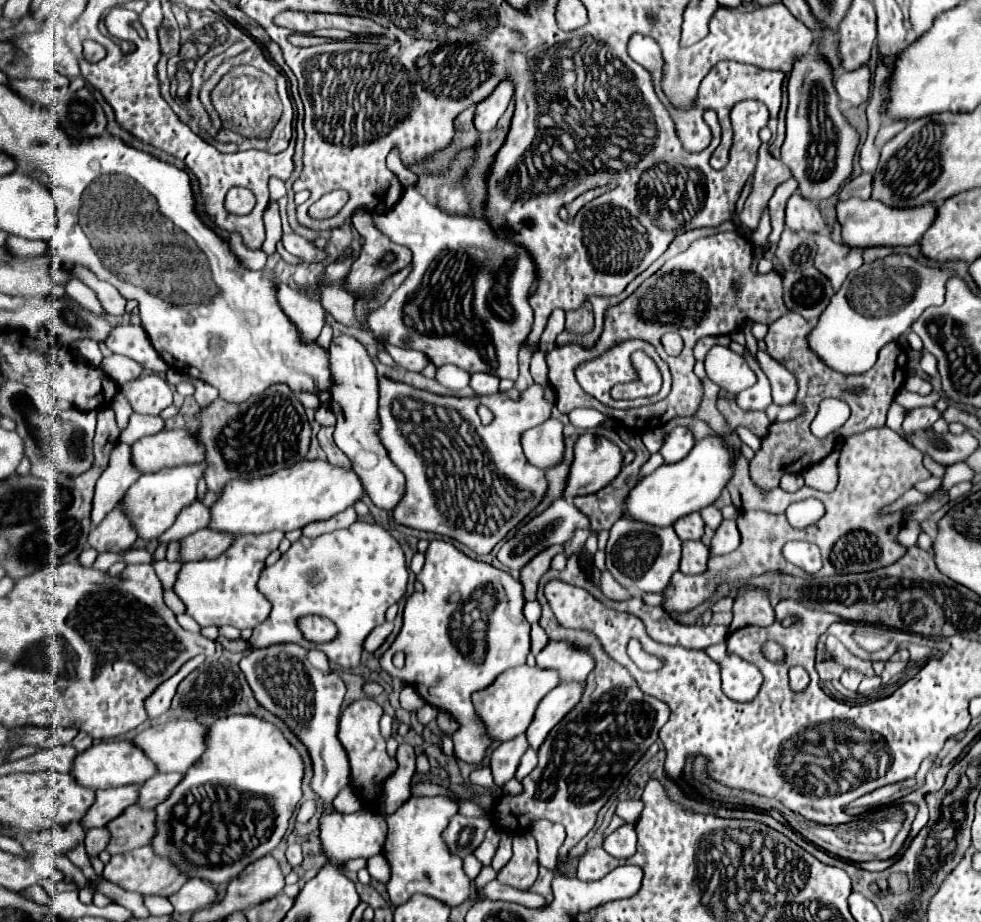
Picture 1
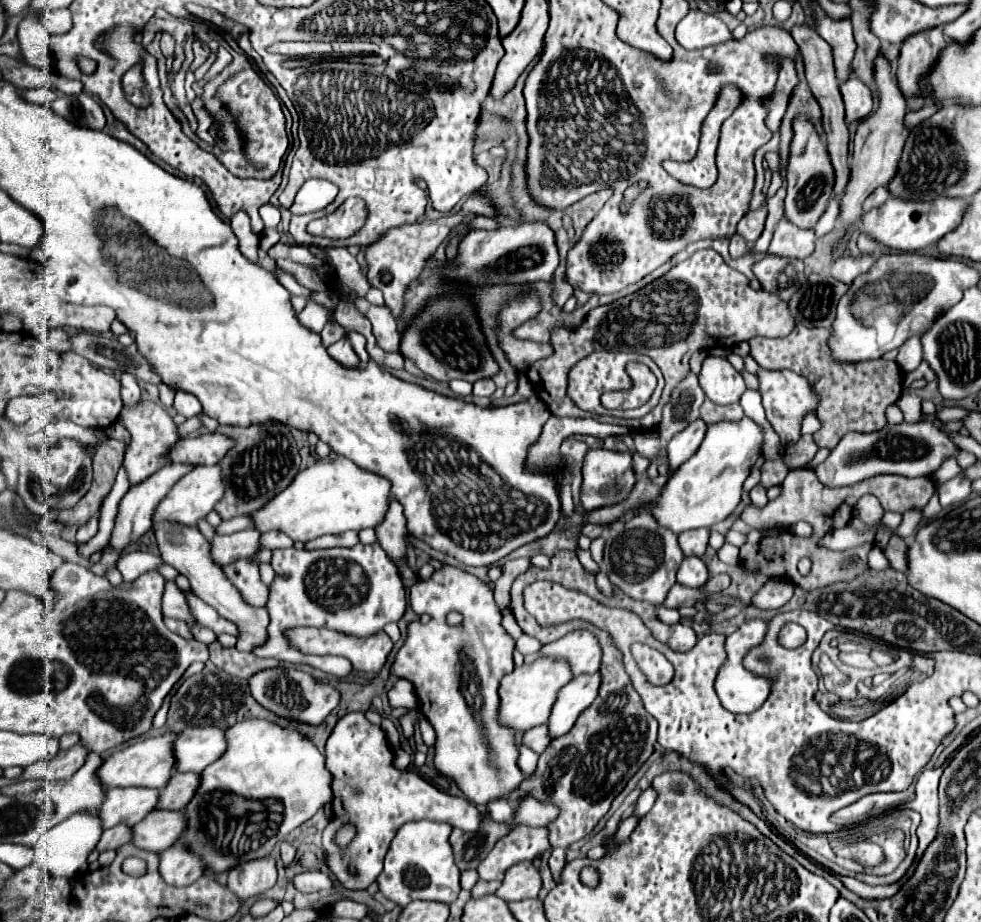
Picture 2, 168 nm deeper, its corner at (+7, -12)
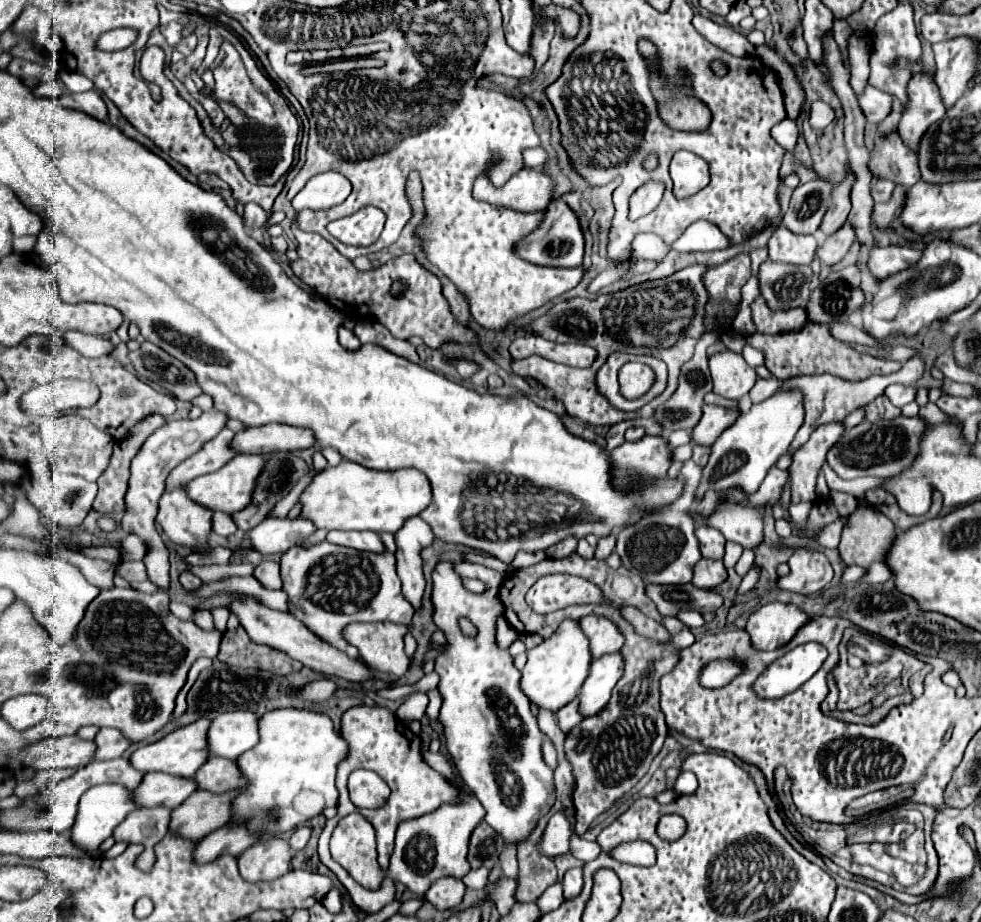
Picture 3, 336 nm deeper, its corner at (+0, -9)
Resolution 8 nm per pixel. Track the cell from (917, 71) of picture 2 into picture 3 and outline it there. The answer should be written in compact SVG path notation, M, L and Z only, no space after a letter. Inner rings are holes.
M921 70L913 74L907 84L907 104L899 122L899 134L903 142L917 150L923 132L943 118L943 102L939 102L939 90L935 90L935 74Z

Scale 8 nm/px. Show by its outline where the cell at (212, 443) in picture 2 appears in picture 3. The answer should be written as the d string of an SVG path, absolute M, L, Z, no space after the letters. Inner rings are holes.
M265 424L235 432L235 450L239 454L267 454L273 450L299 450L315 444L313 432L283 424Z

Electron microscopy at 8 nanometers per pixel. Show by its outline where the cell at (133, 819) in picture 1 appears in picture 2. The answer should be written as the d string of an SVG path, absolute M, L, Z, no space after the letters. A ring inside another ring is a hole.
M154 809L144 821L140 821L134 831L134 845L148 851L164 851L182 839L186 831L184 811Z

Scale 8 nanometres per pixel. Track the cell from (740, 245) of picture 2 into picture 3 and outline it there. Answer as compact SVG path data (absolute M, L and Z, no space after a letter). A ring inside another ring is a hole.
M741 252L735 258L713 266L705 272L703 282L711 294L711 302L707 304L707 330L719 330L717 322L711 322L715 316L729 316L735 310L735 304L741 298L741 286L751 276L751 260L749 254Z

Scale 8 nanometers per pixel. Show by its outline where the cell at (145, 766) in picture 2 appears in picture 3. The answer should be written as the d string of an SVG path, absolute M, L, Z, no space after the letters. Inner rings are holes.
M207 718L195 720L189 726L177 728L175 732L167 734L165 738L137 748L129 756L131 766L135 766L135 770L143 770L143 772L165 772L165 774L179 774L181 778L191 778L197 772L197 768L207 760L207 728L209 728Z

